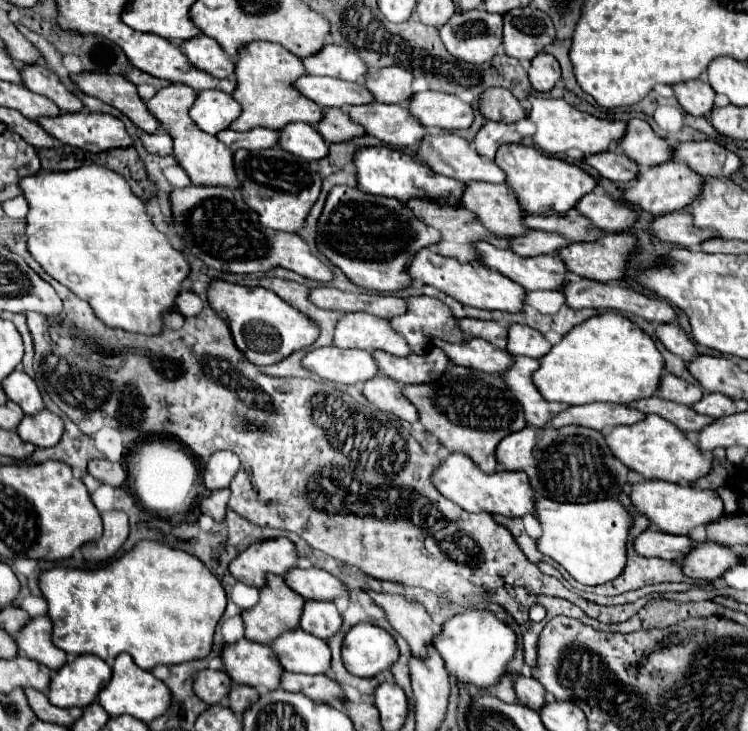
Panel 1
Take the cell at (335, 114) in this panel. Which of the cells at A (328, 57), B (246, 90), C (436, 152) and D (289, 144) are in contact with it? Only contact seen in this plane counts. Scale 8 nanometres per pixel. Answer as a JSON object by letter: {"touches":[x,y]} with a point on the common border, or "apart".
{"A":"apart","B":{"touches":[320,118]},"C":"apart","D":{"touches":[320,134]}}

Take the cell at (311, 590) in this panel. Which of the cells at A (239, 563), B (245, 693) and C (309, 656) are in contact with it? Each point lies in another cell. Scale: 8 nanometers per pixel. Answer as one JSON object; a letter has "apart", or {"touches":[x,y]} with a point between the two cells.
{"A":{"touches":[289,569]},"B":"apart","C":"apart"}

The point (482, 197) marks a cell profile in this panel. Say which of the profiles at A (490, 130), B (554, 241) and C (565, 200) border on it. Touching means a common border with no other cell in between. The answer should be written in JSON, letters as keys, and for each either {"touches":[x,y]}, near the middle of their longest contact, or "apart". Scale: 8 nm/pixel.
{"A":"apart","B":{"touches":[519,235]},"C":{"touches":[516,197]}}

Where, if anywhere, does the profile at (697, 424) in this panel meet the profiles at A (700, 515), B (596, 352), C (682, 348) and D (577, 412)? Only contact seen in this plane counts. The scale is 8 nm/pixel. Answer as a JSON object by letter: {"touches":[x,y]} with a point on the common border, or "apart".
{"A":"apart","B":{"touches":[641,398]},"C":"apart","D":{"touches":[636,409]}}

